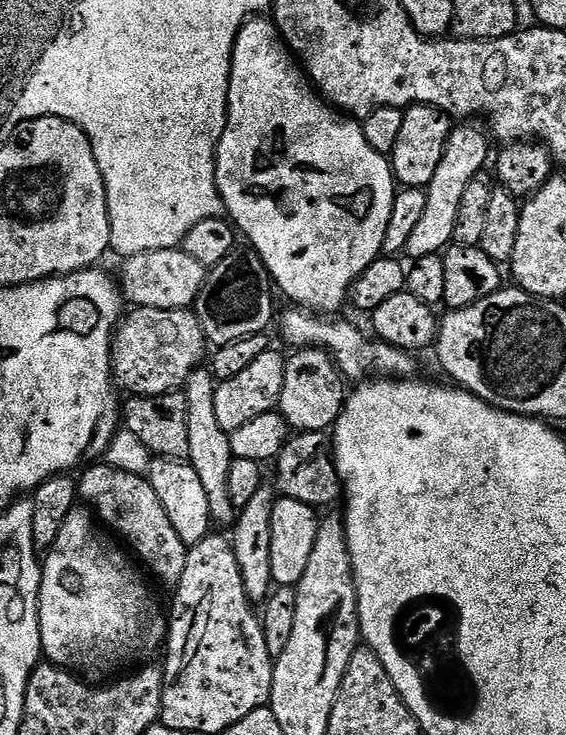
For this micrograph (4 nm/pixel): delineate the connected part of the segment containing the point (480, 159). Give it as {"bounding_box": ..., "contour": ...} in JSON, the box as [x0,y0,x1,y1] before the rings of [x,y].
{"bounding_box":[406,122,490,260],"contour":[[[464,122],[461,126],[453,127],[448,145],[446,146],[446,154],[442,154],[442,162],[438,162],[438,170],[434,173],[434,178],[426,189],[428,197],[426,198],[426,210],[422,214],[418,226],[414,226],[414,231],[410,234],[410,242],[408,243],[406,252],[412,260],[417,260],[423,256],[434,256],[443,253],[445,249],[453,243],[454,240],[454,226],[458,222],[458,206],[462,206],[462,197],[466,190],[466,186],[470,186],[470,178],[474,178],[474,174],[485,171],[487,162],[490,160],[490,152],[488,156],[488,140],[490,136],[483,127],[479,128],[479,123]]]}

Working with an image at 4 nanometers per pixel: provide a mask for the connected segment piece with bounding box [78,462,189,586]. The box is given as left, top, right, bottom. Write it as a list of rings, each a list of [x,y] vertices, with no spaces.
[[[105,462],[93,464],[96,464],[93,468],[83,469],[84,477],[81,475],[78,483],[80,496],[89,500],[87,503],[94,509],[99,523],[113,533],[120,532],[119,539],[128,540],[127,547],[139,557],[142,564],[144,559],[143,567],[152,568],[158,579],[165,580],[169,586],[179,584],[182,574],[186,574],[189,545],[178,538],[178,530],[174,530],[170,523],[151,479],[147,475],[126,473]]]

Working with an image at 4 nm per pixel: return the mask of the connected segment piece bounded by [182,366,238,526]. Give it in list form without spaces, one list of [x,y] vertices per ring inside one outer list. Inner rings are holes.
[[[201,366],[190,376],[182,391],[186,398],[186,430],[190,434],[190,454],[187,463],[198,470],[198,478],[202,478],[202,487],[206,490],[206,498],[210,502],[210,514],[213,525],[235,525],[238,510],[232,501],[230,490],[230,470],[232,469],[232,437],[218,422],[218,413],[214,410],[214,394],[217,381],[207,367]]]

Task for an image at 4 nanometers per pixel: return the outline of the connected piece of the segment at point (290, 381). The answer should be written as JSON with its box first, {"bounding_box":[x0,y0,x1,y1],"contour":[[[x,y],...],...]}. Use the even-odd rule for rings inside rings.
{"bounding_box":[278,348,346,432],"contour":[[[301,348],[284,361],[286,378],[278,411],[286,418],[289,429],[301,432],[328,432],[344,409],[346,381],[329,352],[322,348]]]}

